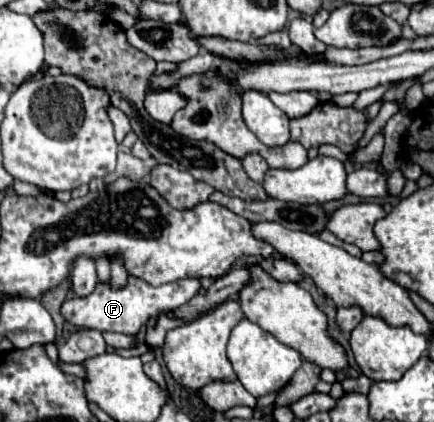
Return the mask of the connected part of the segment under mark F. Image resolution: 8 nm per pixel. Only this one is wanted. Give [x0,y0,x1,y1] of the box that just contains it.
[62,275,202,335]

